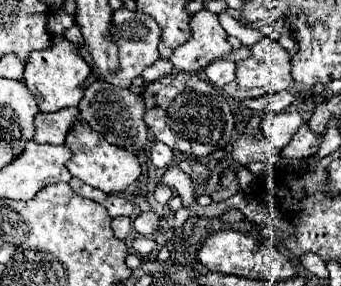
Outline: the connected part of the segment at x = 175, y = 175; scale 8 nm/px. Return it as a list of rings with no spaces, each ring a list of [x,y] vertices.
[[[170,165],[166,169],[166,173],[162,175],[162,183],[168,185],[170,189],[174,189],[180,195],[184,207],[196,205],[196,191],[192,187],[192,181],[190,181],[190,177],[186,173],[180,171],[178,165]]]

